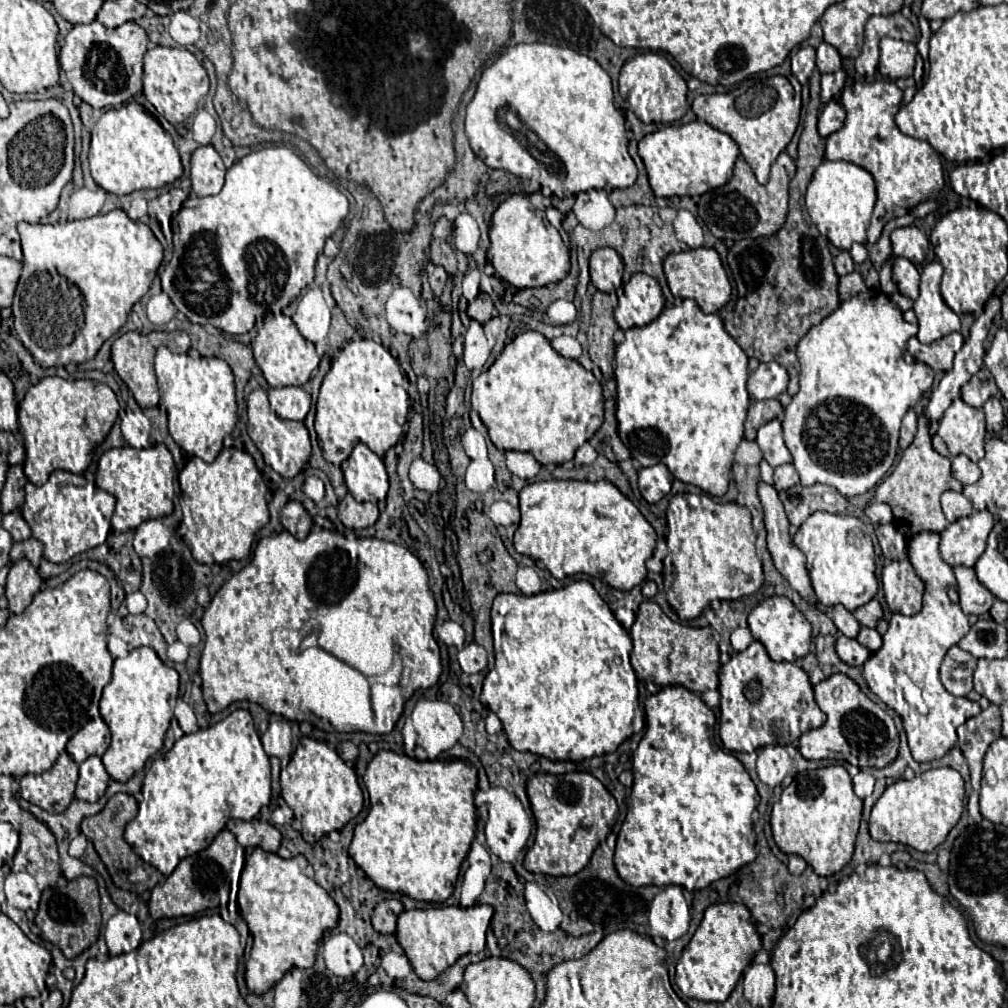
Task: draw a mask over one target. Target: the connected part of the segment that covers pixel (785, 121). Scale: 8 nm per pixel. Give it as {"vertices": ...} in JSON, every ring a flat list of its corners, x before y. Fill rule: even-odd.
{"vertices":[[783,75,767,79,747,79,735,91,699,95,693,101,693,111,697,119,731,135,731,139,739,145,743,159,751,165,761,185,767,183,769,169,777,159,777,155,785,151,785,147,789,145,799,125,799,109,801,109,801,97,797,97,791,83]]}

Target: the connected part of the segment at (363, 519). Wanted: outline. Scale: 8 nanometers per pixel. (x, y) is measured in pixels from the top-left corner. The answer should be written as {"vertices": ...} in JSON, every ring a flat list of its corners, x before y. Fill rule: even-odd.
{"vertices":[[349,493,339,503,339,519,347,529,365,529,373,525,379,517,379,511,371,503,357,503]]}

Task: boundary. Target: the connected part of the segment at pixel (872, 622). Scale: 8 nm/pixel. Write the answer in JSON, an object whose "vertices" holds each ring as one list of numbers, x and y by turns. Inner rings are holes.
{"vertices":[[871,599,867,605,861,605,859,609,855,609,853,615,855,615,855,619,857,619,863,627,871,627,871,629,873,629,873,627,881,621,883,609,881,609,881,605,879,605,877,599]]}

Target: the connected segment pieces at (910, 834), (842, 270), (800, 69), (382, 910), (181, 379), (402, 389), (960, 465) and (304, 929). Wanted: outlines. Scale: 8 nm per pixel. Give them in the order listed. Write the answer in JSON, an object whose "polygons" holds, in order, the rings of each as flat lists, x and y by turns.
{"polygons":[[[951,767,929,769,911,781,899,779,877,799,869,819,869,833,875,841,893,841,917,851,933,851,941,845,963,813,965,787,959,771]],[[841,251,837,257,835,257,835,271,837,275,847,275,853,271,853,261,851,261,851,255,847,251]],[[801,47,797,53,793,53,791,67,793,67,793,75,799,79,801,85,809,83,809,77,815,69,815,49,813,47]],[[397,899,381,901,381,903,375,907,375,913,373,913,373,917,371,917,375,931,379,931,379,933,383,933,383,935,393,935,395,929,397,929,397,917,399,917,401,911,403,911,401,901,397,901]],[[159,347,155,355,155,373,161,393,159,404,165,405,171,437,187,453,211,463,219,455,225,435,231,433,237,423,231,367,217,357,179,355,171,353,167,347]],[[353,339,333,359,319,391,315,431,323,457,333,465,341,465,357,443,365,443,375,451,375,455,383,457,385,451,403,435,407,413,407,379,397,359,393,359,383,345,371,339]],[[957,455,957,457,953,457,953,475,963,485,971,485,971,483,979,481,981,471,979,471,977,463,973,463,967,455]],[[257,847,243,865,237,905,253,935,251,957,245,965,249,991,263,995,293,967,309,969,315,963,319,941,339,919,339,907,329,893,305,875,307,859,303,855,281,859,277,853]]]}

